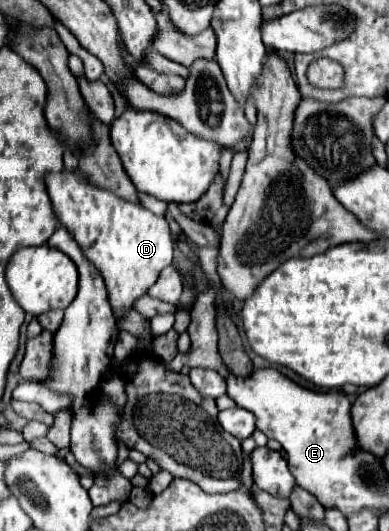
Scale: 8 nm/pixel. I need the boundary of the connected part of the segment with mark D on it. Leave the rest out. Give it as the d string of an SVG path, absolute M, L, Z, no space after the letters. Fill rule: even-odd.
M50 173L46 175L46 185L54 217L72 233L82 255L100 271L112 311L118 317L124 317L126 311L148 293L148 287L156 283L160 271L172 265L174 243L168 221L146 211L142 205L88 185L78 173Z

